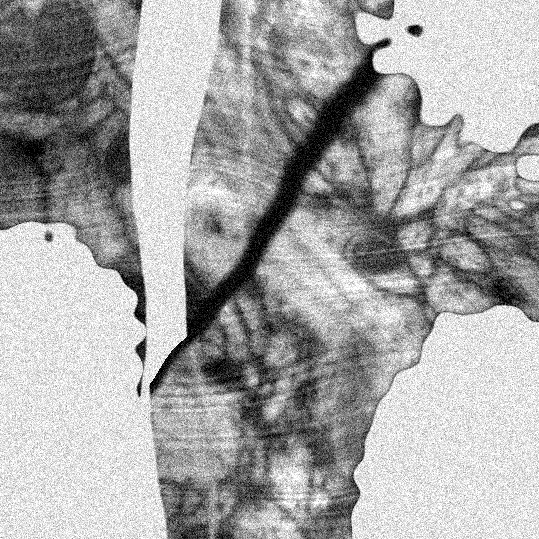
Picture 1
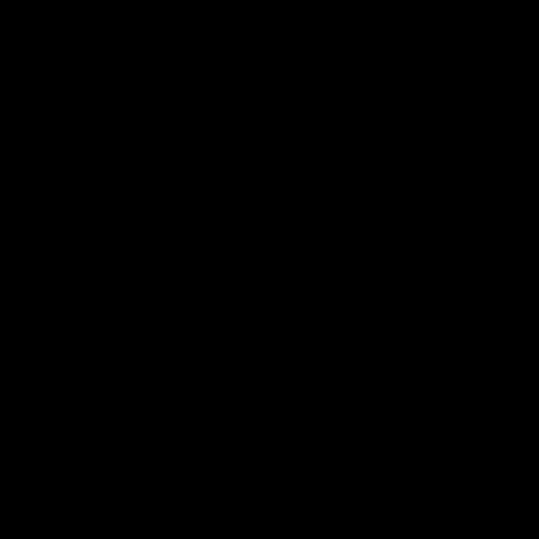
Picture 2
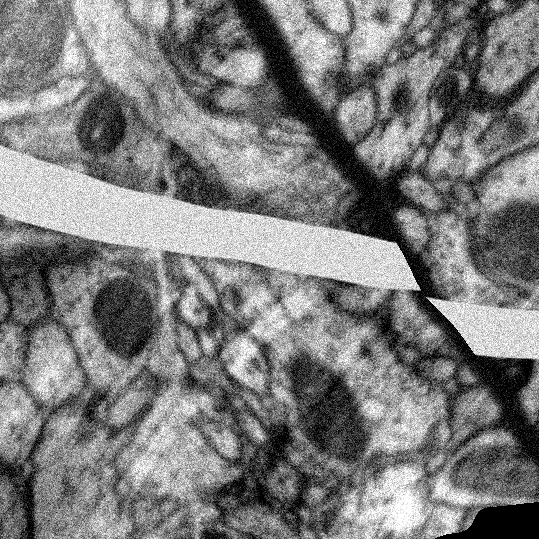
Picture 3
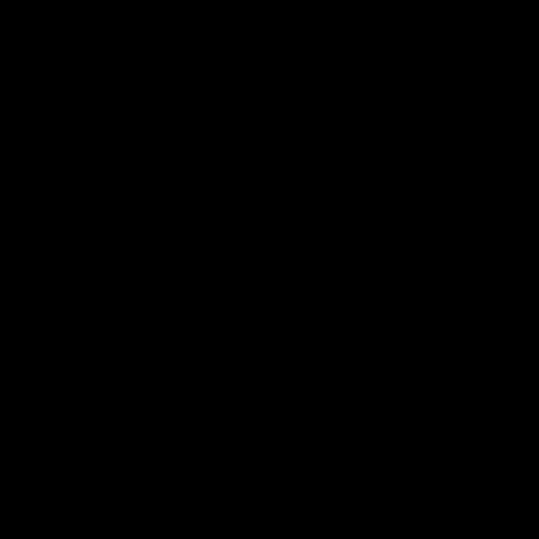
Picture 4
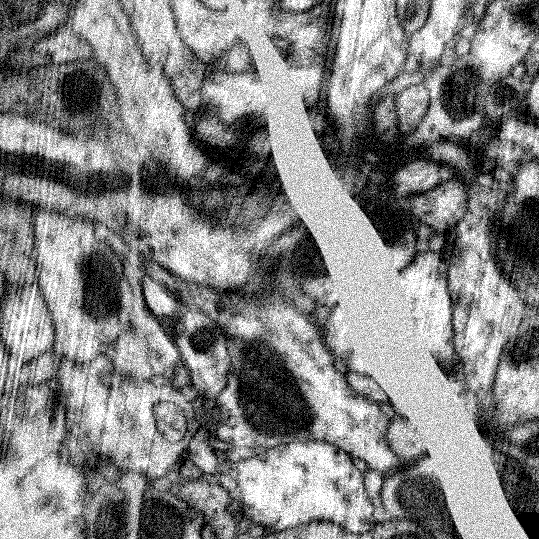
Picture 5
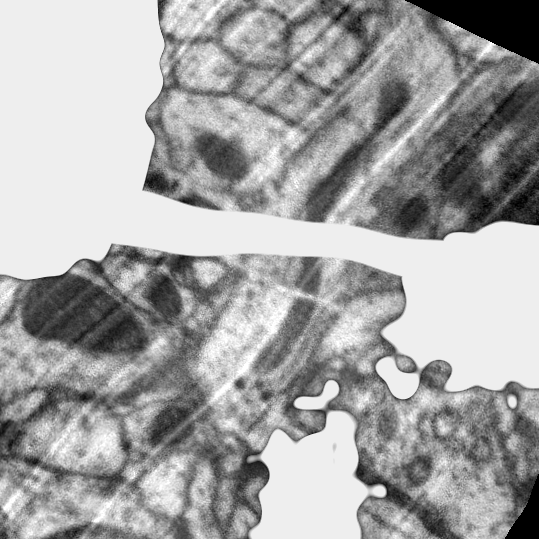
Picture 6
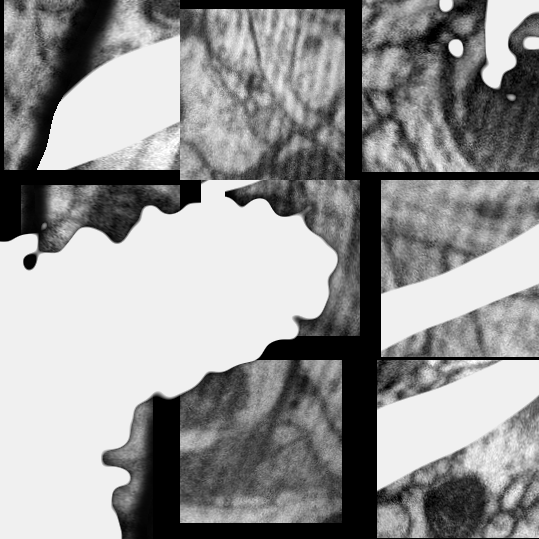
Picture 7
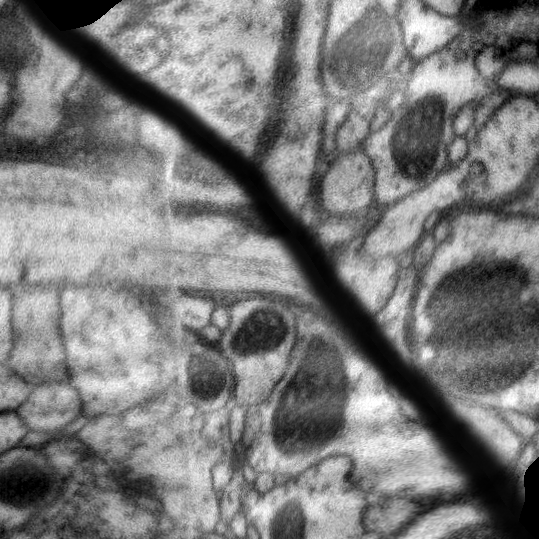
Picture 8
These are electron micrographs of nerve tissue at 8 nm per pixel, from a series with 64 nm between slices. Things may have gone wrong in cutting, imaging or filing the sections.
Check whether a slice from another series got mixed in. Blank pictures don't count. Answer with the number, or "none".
none

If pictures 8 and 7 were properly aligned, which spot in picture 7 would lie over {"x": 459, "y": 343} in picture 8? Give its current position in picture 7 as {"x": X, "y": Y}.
{"x": 506, "y": 132}

